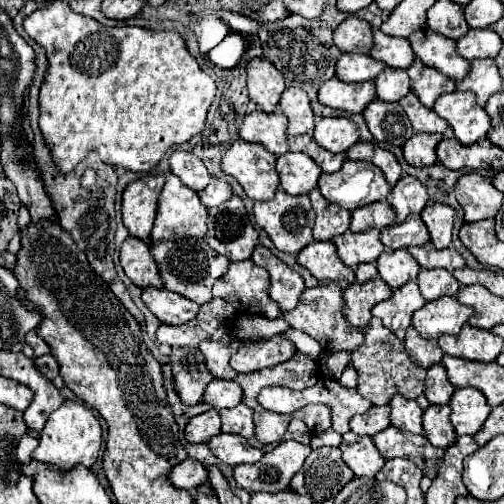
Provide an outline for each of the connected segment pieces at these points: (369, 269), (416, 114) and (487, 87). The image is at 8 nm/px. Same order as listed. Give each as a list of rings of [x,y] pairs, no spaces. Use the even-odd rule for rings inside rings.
[[[363,263],[363,265],[359,265],[359,267],[357,267],[355,275],[357,275],[357,283],[365,283],[365,281],[375,279],[379,273],[377,273],[375,263]]]
[[[407,93],[399,105],[405,109],[413,129],[417,133],[441,133],[445,135],[449,131],[449,123],[445,119],[441,119],[433,109],[427,109],[419,103],[419,99],[413,93]]]
[[[475,59],[471,61],[471,71],[463,81],[457,83],[457,89],[461,91],[473,91],[477,97],[477,105],[485,107],[487,99],[493,93],[503,91],[501,75],[497,71],[497,65],[493,59]]]

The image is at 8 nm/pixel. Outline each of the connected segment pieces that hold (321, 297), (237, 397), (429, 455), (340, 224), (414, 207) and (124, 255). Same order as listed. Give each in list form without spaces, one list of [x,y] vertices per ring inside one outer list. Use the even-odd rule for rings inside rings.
[[[327,283],[327,285],[313,287],[313,289],[305,289],[299,297],[297,307],[293,311],[285,311],[283,317],[293,329],[301,329],[303,333],[317,339],[321,343],[321,347],[327,347],[327,349],[323,349],[327,353],[341,351],[341,349],[355,351],[363,345],[365,339],[361,333],[351,333],[351,325],[343,319],[343,315],[341,315],[343,297],[341,295],[343,295],[343,289],[339,287],[339,283]]]
[[[213,379],[203,395],[203,401],[209,403],[215,409],[223,407],[235,407],[241,403],[241,387],[235,381],[223,381],[223,379]]]
[[[387,427],[381,433],[373,435],[371,439],[385,459],[393,459],[393,457],[409,459],[423,471],[423,475],[431,479],[437,475],[437,461],[441,461],[447,451],[441,447],[433,447],[421,435],[399,433],[395,427]]]
[[[313,189],[309,193],[309,199],[317,213],[317,221],[315,221],[315,229],[313,229],[315,241],[331,241],[333,237],[337,237],[349,229],[351,213],[347,209],[327,203],[327,199],[323,199],[323,195],[317,189]]]
[[[409,175],[401,177],[399,183],[387,195],[387,203],[395,209],[399,223],[403,223],[409,215],[419,215],[427,201],[429,201],[427,189],[421,185],[419,179]]]
[[[127,237],[121,247],[121,267],[127,273],[127,277],[141,289],[145,287],[163,287],[157,263],[149,251],[149,245],[145,241],[139,241],[137,237]]]

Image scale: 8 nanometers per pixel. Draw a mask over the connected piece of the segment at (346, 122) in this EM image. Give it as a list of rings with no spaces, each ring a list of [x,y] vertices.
[[[323,117],[315,123],[313,139],[331,153],[347,153],[359,141],[359,131],[347,117]]]

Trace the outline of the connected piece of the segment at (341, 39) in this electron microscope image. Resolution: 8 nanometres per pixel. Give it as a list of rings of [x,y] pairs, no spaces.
[[[349,17],[335,29],[333,41],[343,53],[369,53],[373,45],[371,25],[359,17]]]

